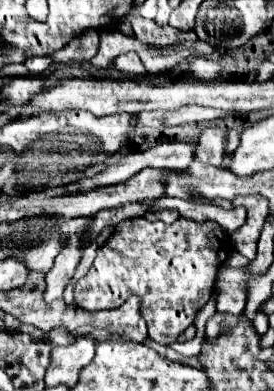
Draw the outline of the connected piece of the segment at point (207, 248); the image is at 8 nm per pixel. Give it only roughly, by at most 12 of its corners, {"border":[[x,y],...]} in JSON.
{"border":[[123,220],[75,284],[79,308],[141,298],[177,342],[231,238],[211,220]]}

